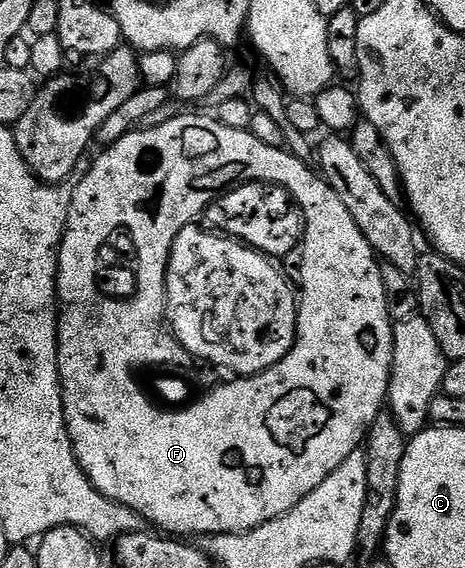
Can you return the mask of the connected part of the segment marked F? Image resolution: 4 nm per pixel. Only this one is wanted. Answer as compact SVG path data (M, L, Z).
M181 114L178 118L169 118L150 130L145 128L133 128L126 132L119 141L112 146L106 146L100 152L101 155L93 162L93 167L85 174L85 179L71 190L69 200L69 215L67 222L126 222L137 233L141 242L153 242L163 244L172 248L172 244L181 228L190 223L190 219L202 211L216 193L223 193L229 186L240 178L273 178L273 182L285 182L301 202L305 202L305 210L309 210L308 237L303 240L297 254L294 255L294 275L299 280L299 301L297 303L297 335L294 347L287 364L283 364L274 374L264 374L253 378L253 382L237 382L230 390L217 390L216 396L204 398L201 406L193 406L192 412L187 414L157 414L141 394L137 394L136 388L131 388L129 382L129 368L133 360L139 358L151 358L157 350L153 350L153 342L145 342L145 334L133 332L125 328L127 316L121 316L121 312L113 310L115 302L104 302L97 299L97 289L89 284L88 270L97 270L97 250L93 250L93 258L87 264L77 258L77 264L63 280L63 290L57 292L57 304L59 313L57 315L57 367L61 377L61 395L63 396L63 408L65 409L65 423L67 432L71 436L71 444L83 472L91 480L91 484L105 498L115 500L127 508L131 508L146 523L149 522L158 531L169 536L189 536L185 534L197 534L196 536L212 536L214 534L242 534L256 526L267 524L279 516L283 516L291 508L299 504L327 476L331 476L351 456L351 452L362 449L363 443L372 428L372 422L383 411L389 396L389 377L391 376L391 364L393 363L393 323L394 319L389 312L389 294L383 288L383 276L381 275L381 262L375 257L373 246L359 232L359 224L347 212L343 200L335 196L335 192L327 185L316 169L311 169L310 163L300 162L295 156L289 154L288 150L279 146L268 146L263 144L248 129L236 130L233 126L224 126L213 118L204 118L201 114Z

